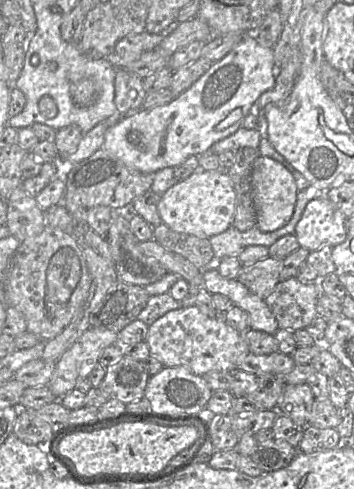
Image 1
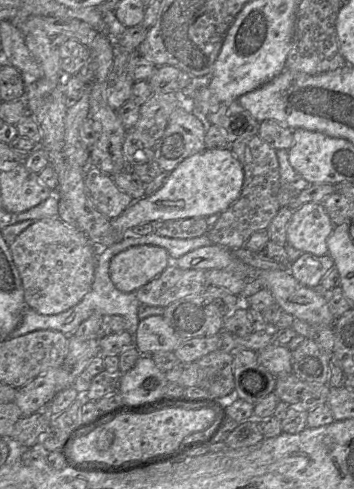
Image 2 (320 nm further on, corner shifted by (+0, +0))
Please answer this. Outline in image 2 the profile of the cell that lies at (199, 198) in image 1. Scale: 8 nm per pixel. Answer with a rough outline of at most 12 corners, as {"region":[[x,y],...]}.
{"region":[[228,147],[180,162],[113,228],[220,214],[240,196]]}

